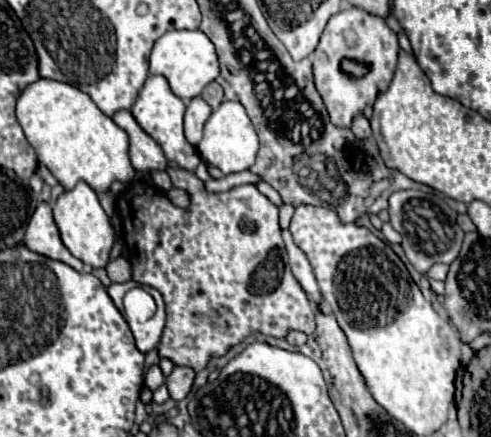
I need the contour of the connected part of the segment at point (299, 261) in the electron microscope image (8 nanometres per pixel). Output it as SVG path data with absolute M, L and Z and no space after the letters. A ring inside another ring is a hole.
M288 229L282 231L282 237L284 237L284 243L286 243L286 251L290 255L290 267L292 267L292 273L296 275L298 283L302 285L302 289L308 293L308 297L312 299L312 303L320 305L322 301L322 295L318 291L318 283L316 283L316 277L314 277L314 271L312 271L312 265L306 257L306 253L302 253L302 249L298 249L298 245L294 243L292 235Z

